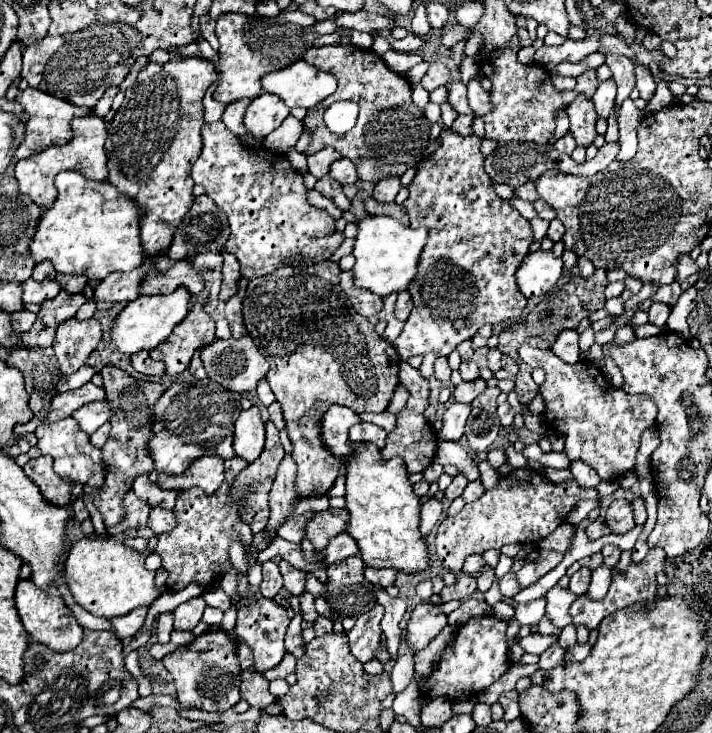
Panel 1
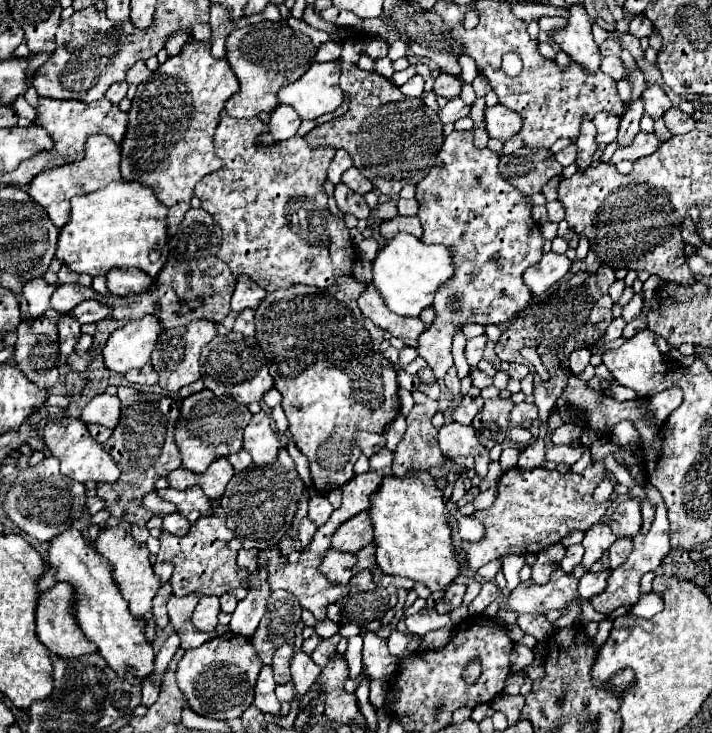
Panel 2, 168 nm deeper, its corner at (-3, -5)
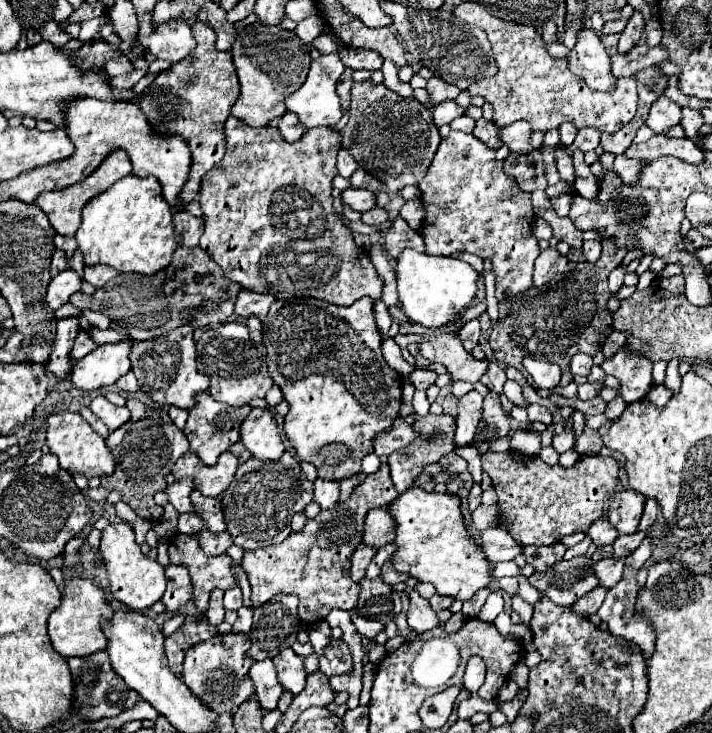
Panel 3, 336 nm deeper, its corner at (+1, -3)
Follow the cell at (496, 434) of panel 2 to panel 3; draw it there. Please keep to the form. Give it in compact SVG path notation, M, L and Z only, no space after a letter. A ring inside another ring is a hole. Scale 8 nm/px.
M489 392L483 404L483 418L477 424L477 432L473 438L479 452L485 454L491 442L495 442L501 436L507 436L509 428L511 428L511 416L501 406L499 396L495 392Z

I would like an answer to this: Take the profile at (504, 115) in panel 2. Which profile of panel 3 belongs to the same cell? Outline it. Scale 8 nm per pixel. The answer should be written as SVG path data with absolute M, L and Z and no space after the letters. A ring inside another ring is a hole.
M517 120L513 124L507 124L503 128L499 128L497 136L501 138L501 142L511 150L511 152L529 152L529 134L531 128L525 120Z

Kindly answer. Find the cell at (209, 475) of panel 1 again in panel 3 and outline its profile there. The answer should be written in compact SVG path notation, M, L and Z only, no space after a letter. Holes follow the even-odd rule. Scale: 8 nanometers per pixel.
M187 452L185 456L181 456L181 460L177 460L171 474L175 476L175 480L181 480L185 476L193 478L195 488L205 496L219 496L231 484L237 464L237 456L233 456L231 452L223 452L215 466L205 466L197 460L197 456Z

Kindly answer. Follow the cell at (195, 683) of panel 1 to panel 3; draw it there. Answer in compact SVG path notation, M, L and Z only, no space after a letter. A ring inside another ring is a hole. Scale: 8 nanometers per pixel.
M217 634L211 640L205 640L201 644L195 644L187 650L183 660L183 672L181 680L187 684L193 696L197 696L209 710L223 714L231 712L245 700L253 696L253 682L249 680L249 666L253 664L253 658L247 656L251 646L249 636L245 634Z

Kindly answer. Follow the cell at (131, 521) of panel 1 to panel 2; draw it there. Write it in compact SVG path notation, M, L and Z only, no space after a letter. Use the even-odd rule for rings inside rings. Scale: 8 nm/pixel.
M149 492L145 498L143 498L143 506L147 510L151 510L153 514L171 514L171 512L177 512L177 506L173 506L171 502L163 500L157 492Z

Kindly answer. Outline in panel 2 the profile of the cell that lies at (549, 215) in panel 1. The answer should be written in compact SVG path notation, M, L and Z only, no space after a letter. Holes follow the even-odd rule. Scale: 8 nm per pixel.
M553 200L547 204L547 212L549 212L549 220L551 222L561 222L565 218L565 208L559 200Z

